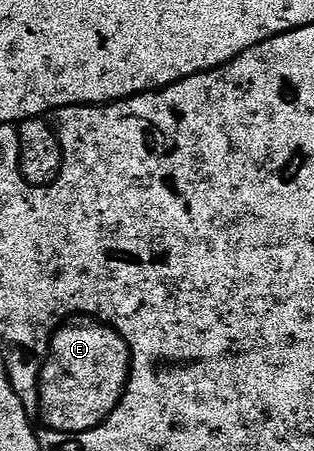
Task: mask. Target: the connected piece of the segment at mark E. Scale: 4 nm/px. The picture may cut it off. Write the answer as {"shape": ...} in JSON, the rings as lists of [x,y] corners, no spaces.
{"shape":[[[90,318],[62,324],[40,372],[37,407],[44,426],[49,431],[80,435],[104,423],[124,396],[130,368],[128,343],[108,325]]]}

